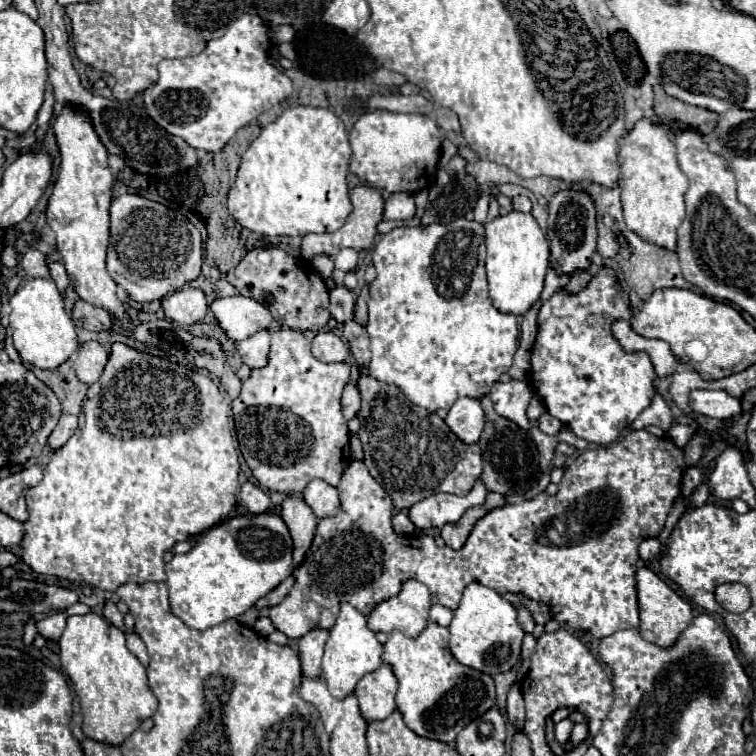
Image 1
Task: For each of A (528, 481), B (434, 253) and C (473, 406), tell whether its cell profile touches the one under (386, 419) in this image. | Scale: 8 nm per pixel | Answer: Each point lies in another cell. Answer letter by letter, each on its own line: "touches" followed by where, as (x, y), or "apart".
A: touches (481, 458)
B: touches (402, 393)
C: touches (457, 436)

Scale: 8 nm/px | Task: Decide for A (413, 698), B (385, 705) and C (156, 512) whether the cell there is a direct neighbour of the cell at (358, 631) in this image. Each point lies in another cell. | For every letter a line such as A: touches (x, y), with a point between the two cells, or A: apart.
A: touches (382, 653)
B: touches (366, 674)
C: apart

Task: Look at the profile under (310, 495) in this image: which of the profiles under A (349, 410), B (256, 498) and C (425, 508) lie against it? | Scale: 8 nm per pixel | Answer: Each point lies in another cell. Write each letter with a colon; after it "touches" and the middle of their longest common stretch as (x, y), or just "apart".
A: apart
B: apart
C: apart

